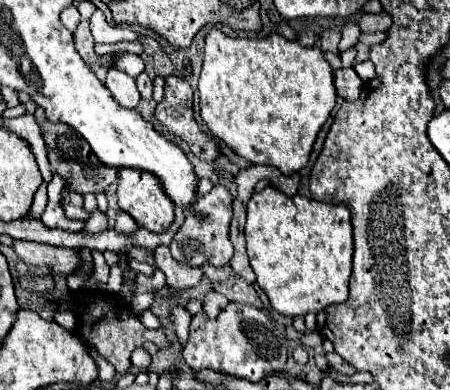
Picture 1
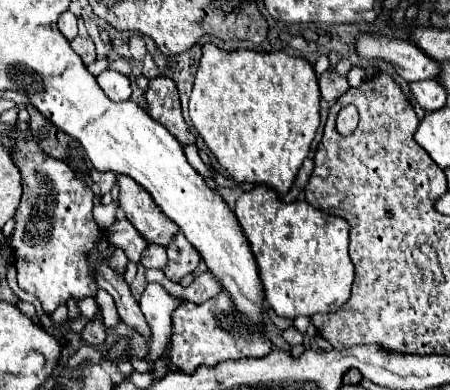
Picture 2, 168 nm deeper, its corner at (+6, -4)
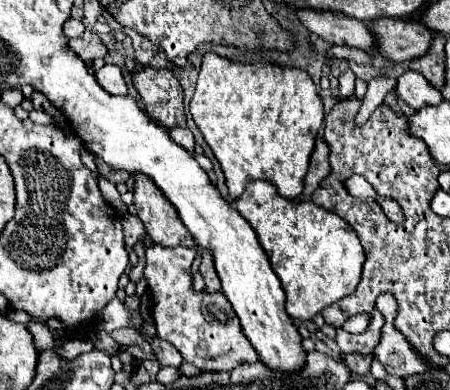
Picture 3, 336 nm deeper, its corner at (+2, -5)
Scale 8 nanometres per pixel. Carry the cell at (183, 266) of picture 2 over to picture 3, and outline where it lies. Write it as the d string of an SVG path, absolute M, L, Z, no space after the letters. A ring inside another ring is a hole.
M158 243L146 245L146 267L144 267L144 279L148 283L148 297L150 297L150 313L156 325L156 333L160 339L172 343L184 357L184 361L196 365L204 371L232 371L234 367L242 363L256 363L258 353L242 333L240 321L230 305L230 301L224 297L222 291L208 293L208 291L194 291L192 285L192 261L196 257L196 249L190 247L162 247Z

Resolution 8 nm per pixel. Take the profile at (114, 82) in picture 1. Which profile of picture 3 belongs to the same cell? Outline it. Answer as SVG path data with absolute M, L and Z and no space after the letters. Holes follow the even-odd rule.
M106 63L104 67L100 67L94 77L98 79L98 85L108 91L110 95L126 95L126 83L122 77L122 71L118 65L114 63Z

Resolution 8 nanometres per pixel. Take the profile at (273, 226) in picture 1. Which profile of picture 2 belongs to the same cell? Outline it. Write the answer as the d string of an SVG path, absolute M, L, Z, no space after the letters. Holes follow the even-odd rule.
M258 184L252 192L244 192L236 200L234 212L256 258L260 282L264 286L264 300L278 316L294 320L296 316L334 312L348 300L354 280L354 266L348 256L348 222L344 218L316 210L308 202L284 204L266 184Z

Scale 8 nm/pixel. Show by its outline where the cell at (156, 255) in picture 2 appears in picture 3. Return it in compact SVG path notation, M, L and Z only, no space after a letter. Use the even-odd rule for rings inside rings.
M122 215L122 225L124 225L124 237L126 237L126 245L134 245L134 243L138 243L140 239L148 245L150 243L150 239L148 239L148 235L146 235L146 231L144 231L144 225L142 225L142 221L136 217L136 215Z

